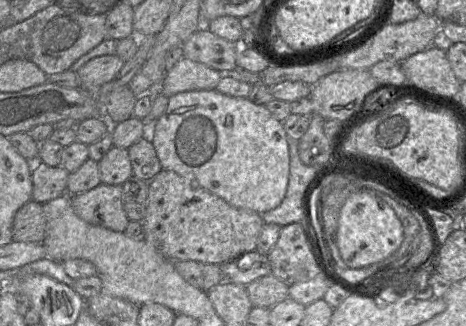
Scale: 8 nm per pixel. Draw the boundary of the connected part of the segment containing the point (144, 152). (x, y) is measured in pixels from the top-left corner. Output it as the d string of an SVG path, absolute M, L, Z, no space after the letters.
M141 138L128 149L133 176L149 182L163 168L151 141Z

